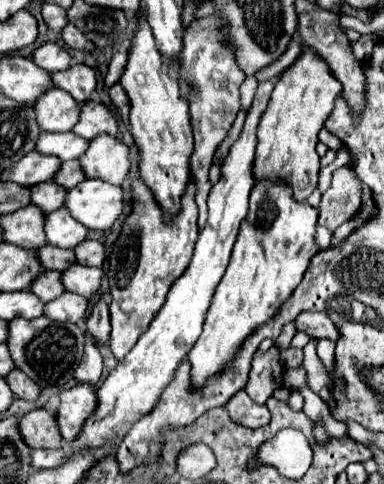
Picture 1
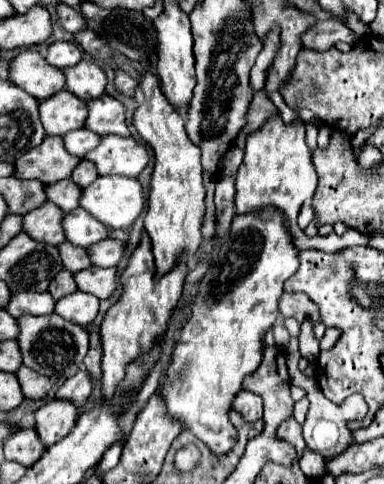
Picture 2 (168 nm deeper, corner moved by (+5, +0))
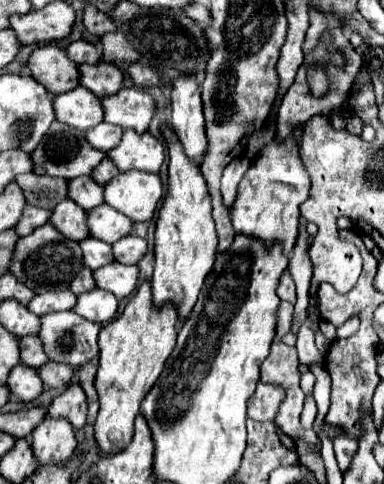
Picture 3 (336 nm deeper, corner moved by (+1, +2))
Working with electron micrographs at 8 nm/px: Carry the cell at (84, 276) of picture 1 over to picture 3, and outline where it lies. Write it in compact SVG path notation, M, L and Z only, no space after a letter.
M109 263L93 271L95 285L99 289L111 291L117 299L125 299L133 293L137 285L137 273L139 269L135 265L119 265L119 263Z

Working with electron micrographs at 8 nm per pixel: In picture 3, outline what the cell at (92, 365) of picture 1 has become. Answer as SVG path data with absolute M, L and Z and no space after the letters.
M73 383L65 393L55 397L49 405L49 415L67 417L75 429L81 429L87 421L87 397L81 385Z

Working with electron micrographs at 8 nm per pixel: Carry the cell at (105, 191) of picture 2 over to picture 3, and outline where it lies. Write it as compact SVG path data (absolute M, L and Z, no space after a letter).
M125 171L113 177L103 187L105 203L127 215L133 223L149 221L163 195L163 185L157 173Z

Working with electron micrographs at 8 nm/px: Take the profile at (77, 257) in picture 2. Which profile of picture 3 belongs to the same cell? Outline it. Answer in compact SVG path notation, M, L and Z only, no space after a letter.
M87 237L87 239L79 241L79 247L83 251L83 263L93 271L113 261L111 245L103 243L103 241L95 241L93 237Z

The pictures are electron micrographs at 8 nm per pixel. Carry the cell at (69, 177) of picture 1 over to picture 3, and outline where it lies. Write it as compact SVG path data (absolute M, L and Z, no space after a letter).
M105 157L105 159L93 169L91 177L93 177L93 181L99 183L99 185L105 185L107 181L111 181L111 177L115 177L115 175L113 175L113 165L111 165L111 161L107 161L107 157Z

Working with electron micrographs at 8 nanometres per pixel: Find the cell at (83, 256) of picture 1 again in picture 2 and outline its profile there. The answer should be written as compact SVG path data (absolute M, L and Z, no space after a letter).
M105 239L101 243L95 243L87 251L91 255L93 265L97 265L97 267L117 267L121 257L123 257L123 251L125 251L125 241Z

